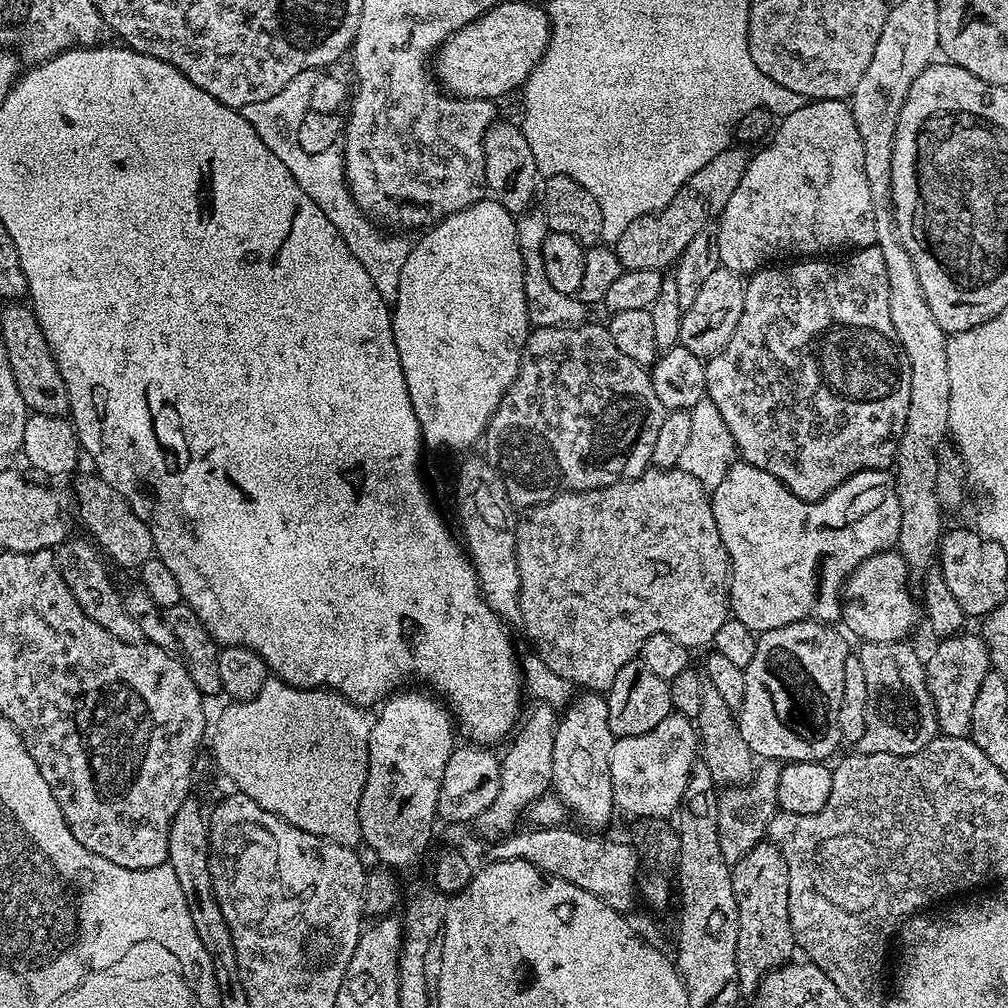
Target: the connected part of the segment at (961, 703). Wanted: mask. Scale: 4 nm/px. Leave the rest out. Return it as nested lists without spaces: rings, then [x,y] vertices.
[[[964,635],[943,637],[939,641],[940,645],[924,660],[930,698],[936,711],[936,726],[945,736],[969,735],[974,698],[978,696],[978,686],[982,686],[982,678],[986,678],[990,670],[988,648],[984,645],[983,635]]]

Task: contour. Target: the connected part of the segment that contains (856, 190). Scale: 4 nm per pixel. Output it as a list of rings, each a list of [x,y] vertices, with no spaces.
[[[813,100],[804,103],[798,110],[794,110],[794,114],[783,117],[775,125],[766,146],[761,147],[753,155],[746,174],[742,174],[742,182],[738,182],[738,190],[734,190],[734,195],[730,197],[730,202],[726,202],[726,210],[722,213],[718,221],[720,229],[716,232],[716,244],[714,243],[714,252],[718,257],[719,263],[734,273],[751,274],[760,271],[769,262],[775,261],[772,260],[775,256],[792,258],[797,254],[824,254],[827,253],[824,252],[827,248],[848,248],[844,250],[855,250],[858,248],[873,247],[876,243],[876,219],[872,213],[870,186],[866,183],[866,170],[862,170],[863,153],[862,138],[858,134],[858,126],[854,126],[854,114],[851,107],[845,101]]]

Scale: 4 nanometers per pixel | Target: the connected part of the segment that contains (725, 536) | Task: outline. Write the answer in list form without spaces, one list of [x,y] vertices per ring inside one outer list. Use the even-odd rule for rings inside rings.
[[[743,462],[733,463],[720,477],[720,483],[715,485],[710,492],[710,503],[714,514],[714,522],[718,526],[718,534],[721,535],[724,549],[728,551],[730,565],[730,612],[742,626],[757,634],[769,632],[778,626],[786,626],[790,622],[799,620],[818,620],[821,622],[836,622],[840,620],[840,602],[844,581],[848,575],[859,566],[866,558],[870,558],[879,552],[895,549],[898,545],[898,534],[902,526],[902,510],[898,502],[895,479],[887,471],[869,470],[859,472],[850,478],[846,478],[834,490],[830,490],[821,500],[799,500],[796,495],[774,474],[766,470],[758,470],[753,464]]]

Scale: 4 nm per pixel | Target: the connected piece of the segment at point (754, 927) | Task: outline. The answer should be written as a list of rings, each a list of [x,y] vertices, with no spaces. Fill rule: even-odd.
[[[771,842],[756,844],[731,869],[738,906],[738,982],[741,993],[752,994],[764,981],[765,974],[789,963],[793,959],[792,951],[798,948],[790,922],[790,870],[786,870],[786,858],[782,858],[778,846]]]

